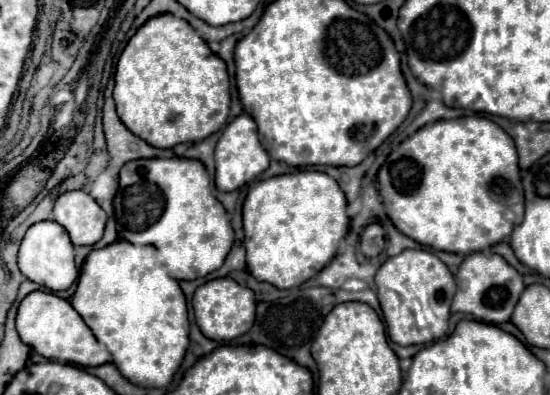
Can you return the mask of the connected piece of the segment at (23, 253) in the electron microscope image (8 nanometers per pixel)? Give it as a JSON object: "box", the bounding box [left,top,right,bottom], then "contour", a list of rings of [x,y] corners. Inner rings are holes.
{"box":[18,220,78,292],"contour":[[[52,220],[36,222],[34,226],[30,226],[20,244],[18,268],[28,280],[32,280],[52,292],[68,290],[74,284],[74,280],[78,278],[78,270],[74,264],[74,246],[70,242],[68,232],[58,222],[52,222]]]}

